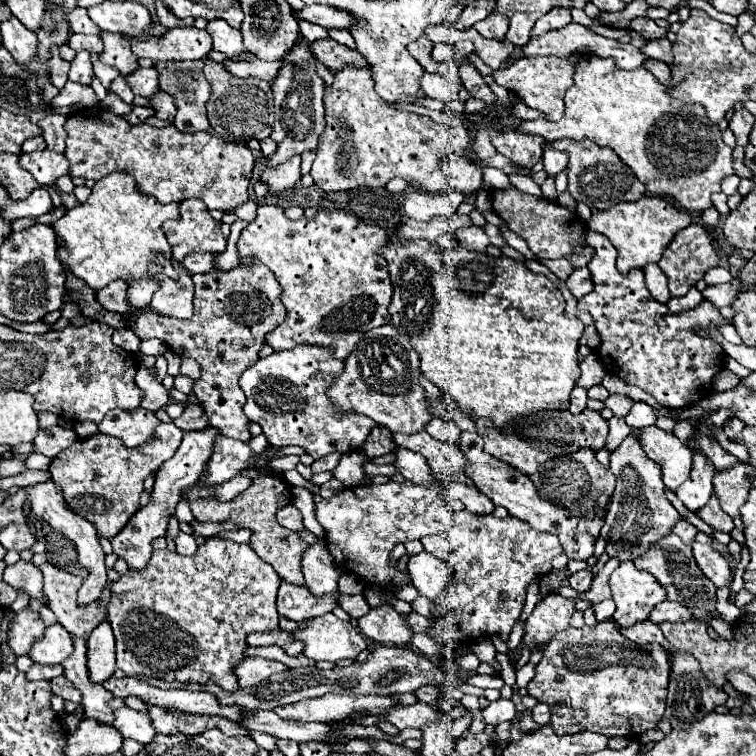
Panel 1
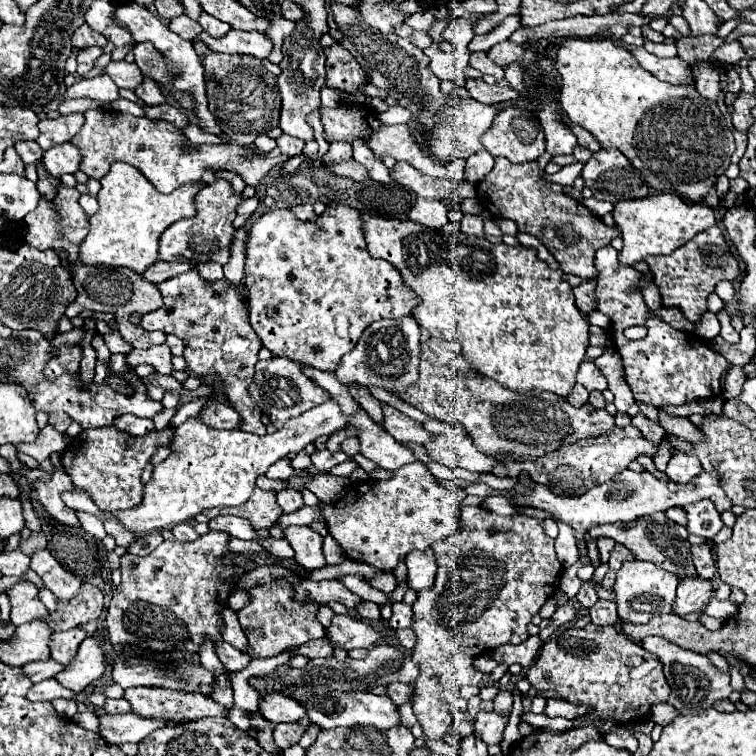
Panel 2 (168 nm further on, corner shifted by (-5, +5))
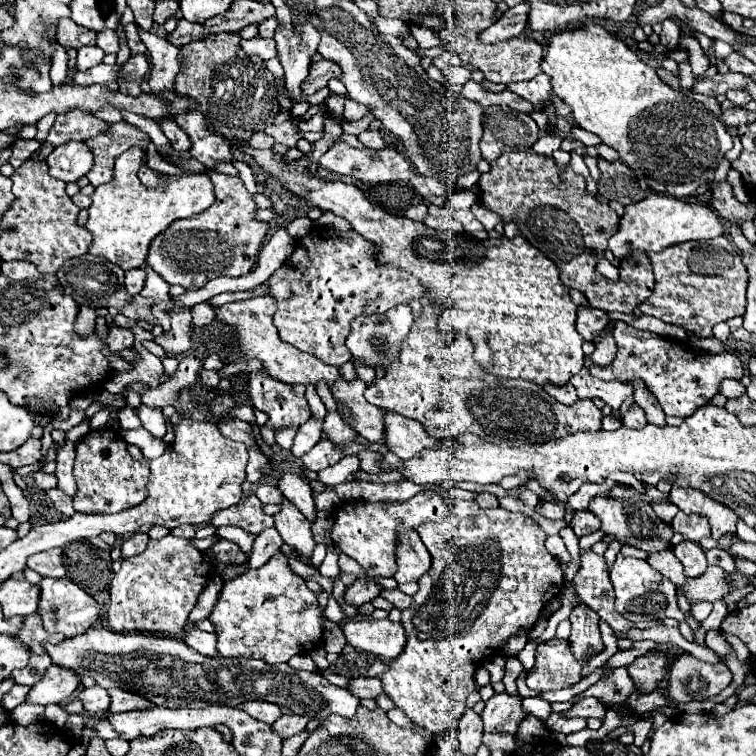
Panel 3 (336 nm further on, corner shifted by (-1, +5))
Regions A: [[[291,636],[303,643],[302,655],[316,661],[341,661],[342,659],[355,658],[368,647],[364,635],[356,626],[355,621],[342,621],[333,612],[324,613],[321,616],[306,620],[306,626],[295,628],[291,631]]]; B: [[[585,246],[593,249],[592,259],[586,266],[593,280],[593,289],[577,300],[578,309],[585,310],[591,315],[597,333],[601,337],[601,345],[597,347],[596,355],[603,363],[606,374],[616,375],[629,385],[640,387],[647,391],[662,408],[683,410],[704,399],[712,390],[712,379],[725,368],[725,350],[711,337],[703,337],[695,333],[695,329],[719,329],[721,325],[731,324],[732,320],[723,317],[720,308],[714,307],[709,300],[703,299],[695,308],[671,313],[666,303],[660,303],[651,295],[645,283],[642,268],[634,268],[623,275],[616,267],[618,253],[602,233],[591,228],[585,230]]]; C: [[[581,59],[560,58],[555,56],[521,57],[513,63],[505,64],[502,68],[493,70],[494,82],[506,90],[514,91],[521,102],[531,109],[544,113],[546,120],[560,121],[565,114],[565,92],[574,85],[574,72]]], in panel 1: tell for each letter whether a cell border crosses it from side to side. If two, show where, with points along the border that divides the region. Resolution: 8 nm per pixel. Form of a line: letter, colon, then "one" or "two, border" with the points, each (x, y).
A: one
B: one
C: one

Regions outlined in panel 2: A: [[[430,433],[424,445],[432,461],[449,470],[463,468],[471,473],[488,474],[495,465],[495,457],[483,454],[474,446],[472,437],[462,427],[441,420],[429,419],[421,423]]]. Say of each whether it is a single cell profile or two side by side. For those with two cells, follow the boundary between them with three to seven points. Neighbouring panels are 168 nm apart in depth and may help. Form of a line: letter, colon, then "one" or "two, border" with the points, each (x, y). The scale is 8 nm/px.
A: one

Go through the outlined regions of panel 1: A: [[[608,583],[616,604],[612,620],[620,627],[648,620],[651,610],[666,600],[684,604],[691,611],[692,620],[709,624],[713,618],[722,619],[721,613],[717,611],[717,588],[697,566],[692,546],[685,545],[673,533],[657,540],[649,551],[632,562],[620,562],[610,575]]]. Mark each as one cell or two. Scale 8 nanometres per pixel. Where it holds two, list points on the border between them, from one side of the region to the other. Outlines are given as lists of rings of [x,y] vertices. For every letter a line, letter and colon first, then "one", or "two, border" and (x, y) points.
A: two, border (632, 562), (641, 570), (648, 572), (656, 580), (664, 589), (666, 599)

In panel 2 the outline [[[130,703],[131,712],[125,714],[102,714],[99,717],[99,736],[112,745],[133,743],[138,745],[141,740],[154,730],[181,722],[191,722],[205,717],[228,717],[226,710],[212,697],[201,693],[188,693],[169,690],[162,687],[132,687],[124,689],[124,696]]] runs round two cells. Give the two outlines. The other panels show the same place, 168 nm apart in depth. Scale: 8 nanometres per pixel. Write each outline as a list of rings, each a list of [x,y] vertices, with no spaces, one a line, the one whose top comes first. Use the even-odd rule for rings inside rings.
[[[132,687],[124,689],[133,714],[144,718],[164,718],[176,723],[191,722],[205,717],[228,717],[226,710],[212,697],[162,687]]]
[[[102,714],[99,717],[99,736],[112,745],[133,743],[138,745],[141,740],[154,730],[176,724],[164,718],[144,718],[138,714]]]

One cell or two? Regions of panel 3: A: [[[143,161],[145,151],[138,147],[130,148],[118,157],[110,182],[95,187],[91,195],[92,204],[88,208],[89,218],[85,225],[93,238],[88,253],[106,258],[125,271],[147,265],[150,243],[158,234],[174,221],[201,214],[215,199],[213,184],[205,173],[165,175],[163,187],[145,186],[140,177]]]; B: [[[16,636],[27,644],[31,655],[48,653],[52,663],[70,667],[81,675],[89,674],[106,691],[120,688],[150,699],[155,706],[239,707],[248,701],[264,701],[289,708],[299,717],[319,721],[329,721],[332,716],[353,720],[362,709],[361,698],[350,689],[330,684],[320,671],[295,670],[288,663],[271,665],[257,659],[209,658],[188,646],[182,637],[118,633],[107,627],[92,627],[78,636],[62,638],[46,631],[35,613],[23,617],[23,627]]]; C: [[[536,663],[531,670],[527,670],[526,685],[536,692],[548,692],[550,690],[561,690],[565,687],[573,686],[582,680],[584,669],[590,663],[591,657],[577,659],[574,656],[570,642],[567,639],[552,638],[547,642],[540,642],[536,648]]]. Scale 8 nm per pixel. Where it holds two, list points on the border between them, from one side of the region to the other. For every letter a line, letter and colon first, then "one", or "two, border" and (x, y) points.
A: one
B: two, border (62, 638), (57, 642), (46, 642), (43, 645), (46, 653)
C: one

